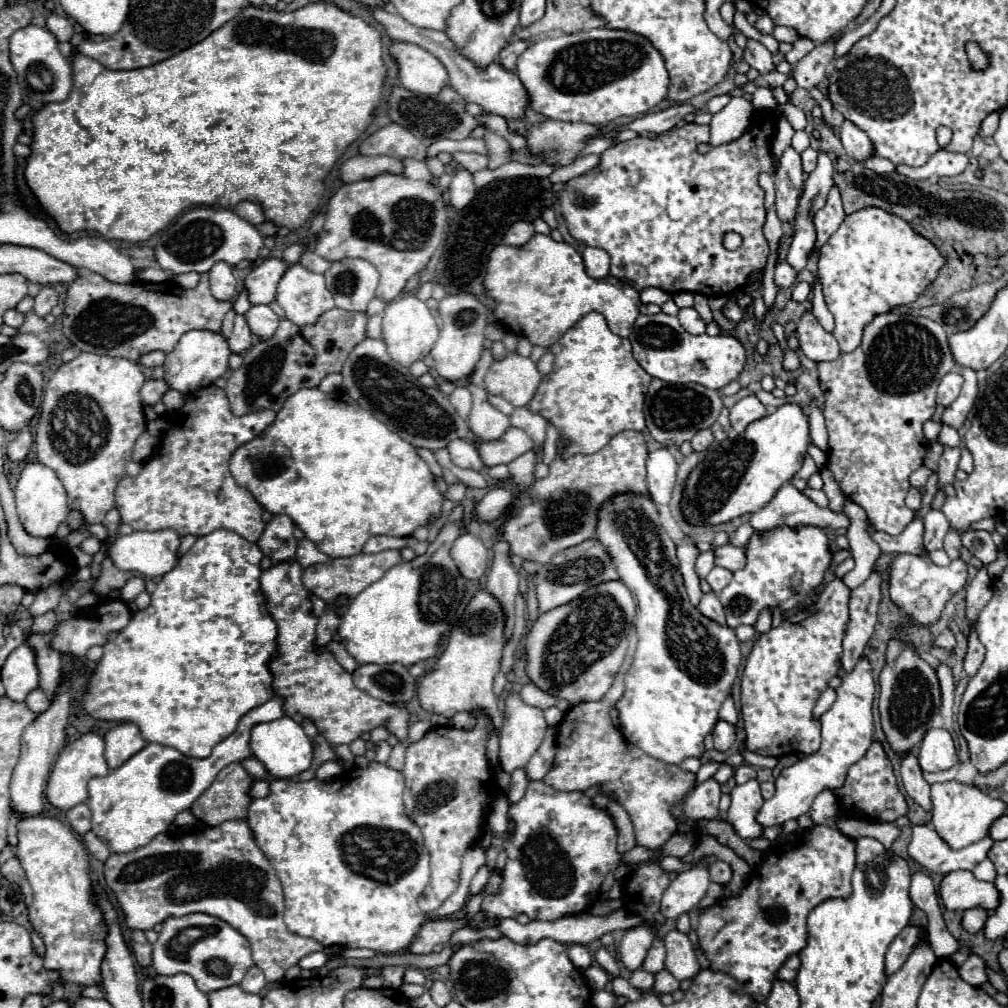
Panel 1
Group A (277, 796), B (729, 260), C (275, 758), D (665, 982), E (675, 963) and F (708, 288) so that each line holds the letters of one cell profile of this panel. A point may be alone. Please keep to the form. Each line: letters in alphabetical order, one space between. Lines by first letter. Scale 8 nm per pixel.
A
B F
C
D
E

